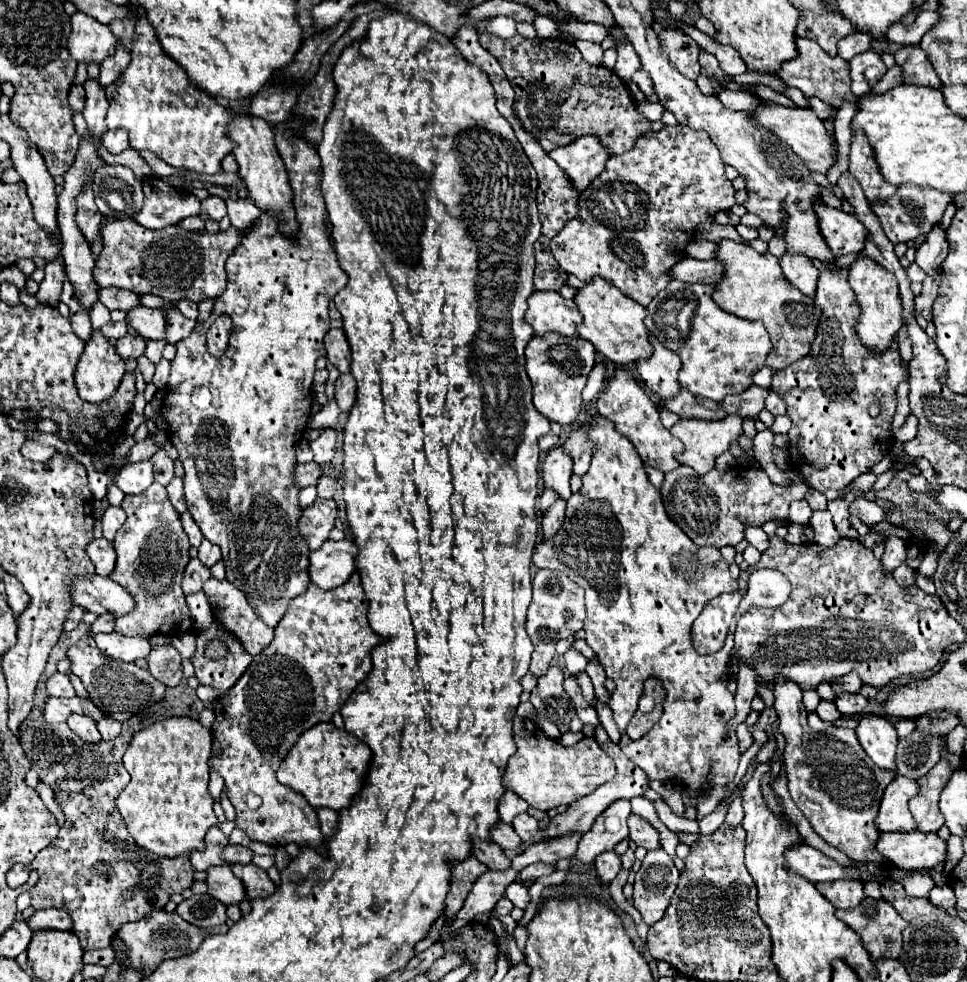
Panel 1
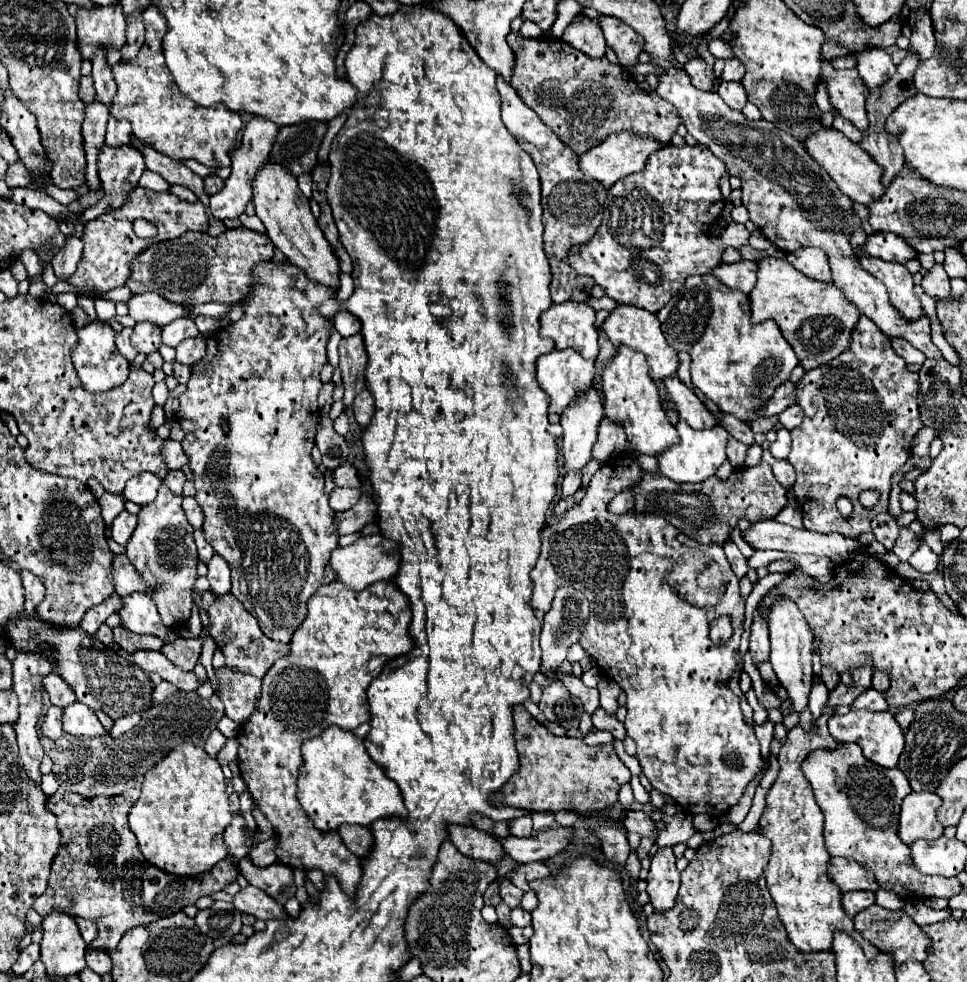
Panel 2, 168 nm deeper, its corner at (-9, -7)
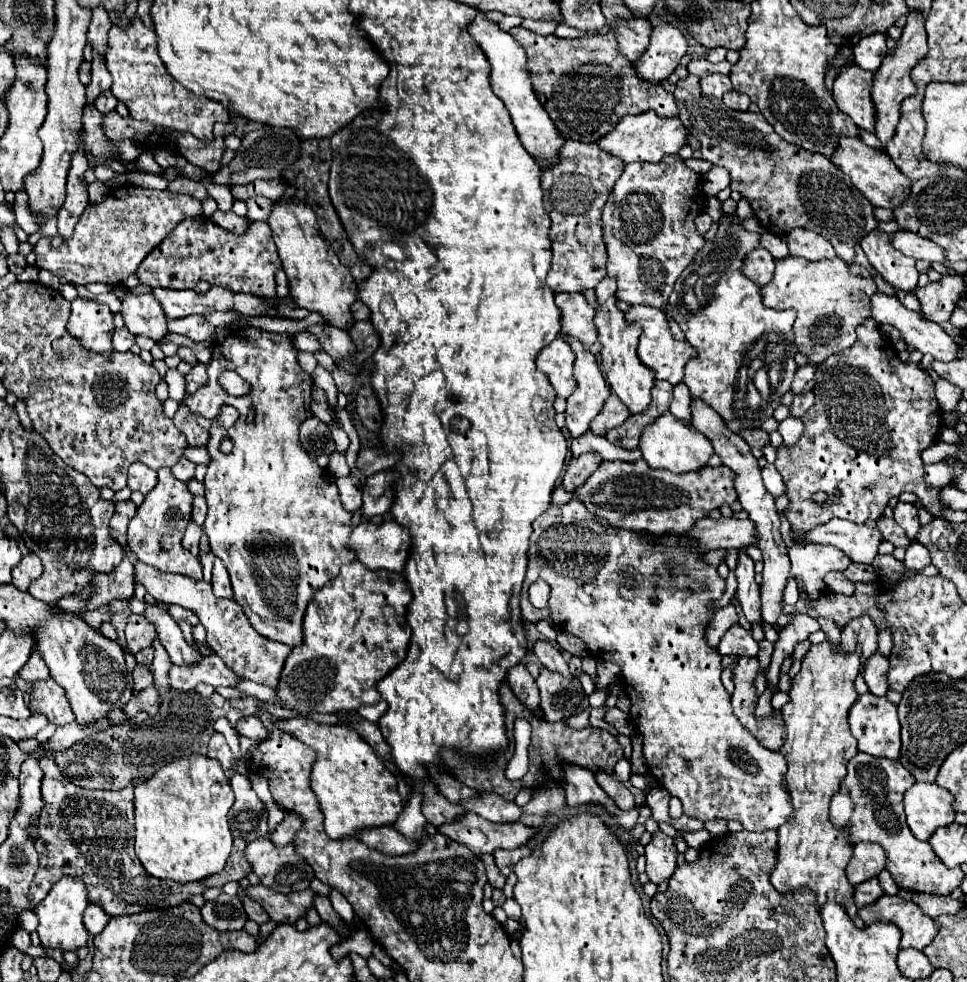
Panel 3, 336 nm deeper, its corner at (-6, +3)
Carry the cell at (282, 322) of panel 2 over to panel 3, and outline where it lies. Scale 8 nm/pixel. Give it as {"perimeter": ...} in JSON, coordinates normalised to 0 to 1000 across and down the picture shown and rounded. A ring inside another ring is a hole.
{"perimeter":[[[248,333],[238,335],[236,343],[230,349],[221,349],[217,355],[219,366],[215,370],[215,390],[203,400],[192,400],[186,410],[211,427],[221,427],[228,421],[228,414],[236,410],[246,416],[248,425],[238,437],[221,431],[217,435],[217,447],[213,451],[217,471],[209,490],[213,496],[211,506],[215,512],[211,543],[215,545],[219,563],[228,567],[236,579],[242,612],[252,620],[261,638],[275,651],[304,659],[312,655],[312,628],[327,600],[343,592],[350,586],[354,573],[366,571],[366,563],[358,559],[360,545],[364,541],[364,522],[354,516],[341,480],[329,476],[329,471],[323,469],[316,457],[312,457],[308,451],[312,429],[323,425],[323,384],[308,372],[310,357],[304,353],[304,341],[279,339],[265,333]],[[234,376],[244,378],[254,390],[259,390],[259,400],[250,404],[238,404],[225,392],[225,382]],[[261,416],[265,419],[265,425],[261,431],[256,431],[254,423]],[[234,445],[238,445],[242,451],[242,457],[236,463],[228,459],[228,451]]]}

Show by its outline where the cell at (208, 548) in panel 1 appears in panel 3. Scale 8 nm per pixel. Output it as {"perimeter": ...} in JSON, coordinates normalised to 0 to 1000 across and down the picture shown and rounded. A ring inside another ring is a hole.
{"perimeter":[[[223,567],[221,569],[221,579],[219,579],[219,600],[223,608],[240,608],[240,598],[238,598],[238,590],[236,590],[236,581],[230,575],[230,571]]]}

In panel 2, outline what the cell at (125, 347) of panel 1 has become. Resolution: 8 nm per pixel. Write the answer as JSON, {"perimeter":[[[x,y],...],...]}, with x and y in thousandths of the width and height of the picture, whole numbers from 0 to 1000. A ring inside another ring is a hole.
{"perimeter":[[[144,327],[140,333],[138,333],[138,339],[135,339],[135,349],[138,353],[144,357],[144,359],[158,359],[166,353],[166,335],[160,331],[160,329],[154,329],[154,327]]]}

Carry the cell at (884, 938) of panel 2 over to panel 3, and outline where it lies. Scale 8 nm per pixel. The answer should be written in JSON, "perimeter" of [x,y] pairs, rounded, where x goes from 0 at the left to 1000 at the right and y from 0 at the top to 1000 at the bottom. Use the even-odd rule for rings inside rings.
{"perimeter":[[[912,911],[906,920],[887,926],[887,932],[896,942],[925,940],[933,950],[933,964],[956,966],[964,960],[966,952],[970,950],[966,938],[958,934],[949,922],[929,911]]]}

